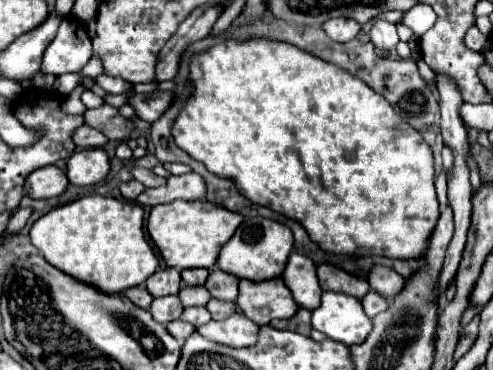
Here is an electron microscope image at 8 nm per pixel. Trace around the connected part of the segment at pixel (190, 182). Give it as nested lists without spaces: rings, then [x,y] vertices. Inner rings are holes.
[[[191,171],[187,175],[171,175],[167,185],[157,187],[157,189],[145,189],[141,197],[137,197],[137,203],[153,207],[157,203],[171,203],[175,199],[185,199],[185,201],[197,201],[203,199],[207,193],[207,185],[201,175]]]

